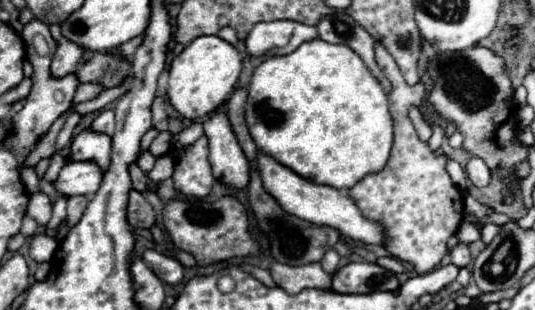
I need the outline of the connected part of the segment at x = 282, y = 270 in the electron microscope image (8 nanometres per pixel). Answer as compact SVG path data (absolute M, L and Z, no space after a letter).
M274 262L270 266L272 278L288 292L288 294L298 294L306 288L320 288L320 290L330 290L332 276L322 270L320 264L306 264L306 266L288 266L288 264L278 264Z

